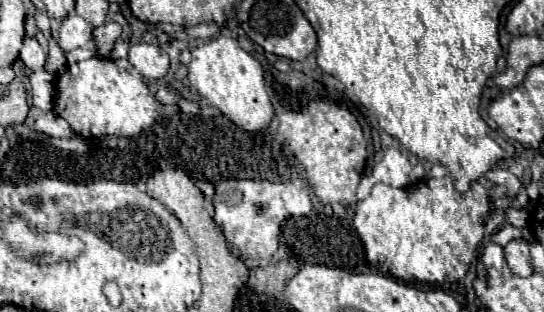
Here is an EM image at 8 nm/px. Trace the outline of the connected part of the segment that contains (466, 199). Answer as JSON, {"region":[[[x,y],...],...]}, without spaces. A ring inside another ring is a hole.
{"region":[[[450,175],[442,179],[426,179],[412,187],[396,189],[390,185],[374,185],[370,195],[364,201],[356,203],[354,227],[364,243],[366,257],[370,263],[382,263],[397,280],[405,283],[453,283],[462,279],[470,267],[470,261],[476,253],[478,243],[484,235],[482,219],[488,213],[488,193],[480,181],[474,181],[466,193],[460,193],[454,187]]]}

